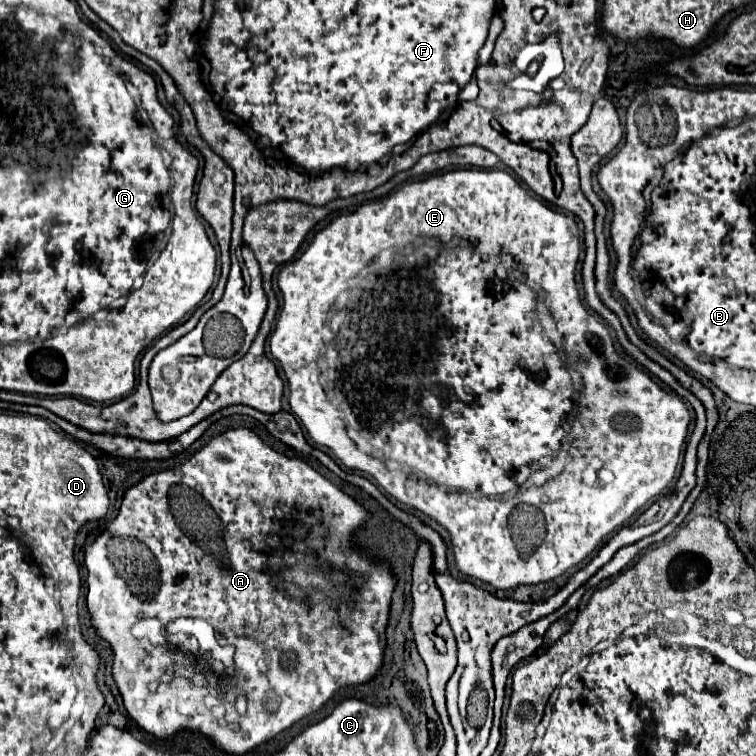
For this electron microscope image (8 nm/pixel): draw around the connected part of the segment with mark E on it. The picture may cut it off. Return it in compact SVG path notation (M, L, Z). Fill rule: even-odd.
M458 169L453 170L453 172L445 172L438 174L431 174L429 177L425 178L425 180L419 180L419 182L413 182L413 184L407 184L407 186L403 186L403 188L399 188L399 190L390 193L389 195L382 197L380 199L367 201L367 204L363 204L363 206L359 206L355 212L349 212L349 214L343 214L343 216L339 216L339 218L335 218L335 220L331 220L323 230L319 230L317 234L315 234L315 238L313 238L313 242L311 242L311 246L297 258L297 260L293 260L291 264L287 264L287 266L283 266L281 268L281 272L277 274L277 284L279 284L279 290L281 290L281 294L283 294L283 304L281 304L281 310L279 310L279 318L275 320L275 330L273 330L273 334L271 334L271 338L269 338L269 348L271 348L271 354L273 354L273 358L281 364L281 368L283 368L283 372L285 372L285 378L287 378L287 382L289 382L289 406L291 406L291 410L295 412L295 416L301 420L301 424L307 428L307 432L309 432L309 436L311 436L311 440L315 442L315 444L321 444L321 446L325 446L325 448L329 448L339 460L341 460L341 464L345 466L345 468L349 468L349 470L357 470L357 472L365 472L365 474L371 474L377 482L379 482L379 486L381 488L385 488L385 492L389 492L395 500L399 500L399 502L403 502L405 506L411 506L411 508L415 508L415 510L419 510L419 512L423 512L423 514L427 514L429 518L433 518L437 524L441 524L447 532L449 532L449 536L451 536L451 546L453 546L453 558L455 558L455 566L457 566L457 570L461 572L461 574L465 574L465 576L471 576L471 578L477 578L477 580L481 580L481 582L485 582L485 584L491 584L493 588L497 588L497 590L509 590L509 588L515 588L515 586L519 586L519 584L541 584L541 582L549 582L549 580L555 580L557 576L561 576L563 572L567 572L569 568L573 568L573 566L577 566L579 562L583 562L597 546L599 546L599 542L607 536L607 534L611 534L611 532L615 532L617 528L621 528L621 526L625 526L649 500L653 500L655 496L659 496L669 484L671 484L671 480L673 480L673 476L675 476L675 470L677 470L677 464L679 464L679 456L681 456L681 448L683 448L683 442L685 442L685 438L687 438L687 430L689 430L689 422L691 422L691 414L689 414L689 410L687 410L687 406L685 406L685 402L677 396L677 394L673 394L673 392L667 392L665 388L661 388L633 358L629 358L627 354L621 354L621 352L617 352L617 348L615 348L615 344L613 344L613 338L611 338L611 334L609 334L609 330L607 330L607 326L603 326L597 318L595 318L595 314L581 302L581 298L579 298L579 290L577 290L577 280L575 280L575 270L577 270L577 262L579 262L579 228L577 228L577 222L575 222L575 218L573 216L569 216L569 214L563 214L563 212L555 212L555 210L551 210L551 208L547 208L547 204L545 204L545 212L543 212L543 204L545 202L541 202L539 198L535 198L529 190L525 190L509 172L503 172L503 170L483 170L483 169ZM419 238L435 238L435 240L439 240L441 244L445 244L445 246L421 246L419 250L421 250L421 256L423 256L423 264L421 264L421 268L419 270L415 270L413 266L401 266L400 254L397 252L390 253L390 249L398 248L401 249L411 247L412 250L416 249L415 242L419 240ZM451 238L467 238L469 242L473 242L473 244L479 244L479 250L475 248L475 246L471 246L471 244L465 244L465 242L459 242L459 244L455 244L455 242L449 242L447 244L447 240L451 240ZM483 252L491 252L491 254L501 254L501 256L511 256L515 262L517 262L517 270L521 270L523 274L525 274L525 278L527 278L527 284L539 284L541 286L541 292L543 294L539 294L539 302L543 302L549 310L551 310L551 314L555 316L555 324L557 324L557 330L559 332L563 332L563 336L565 336L565 342L563 342L563 348L565 348L565 356L567 356L567 360L573 360L573 370L577 370L579 374L581 374L581 384L583 384L583 396L581 396L581 402L577 404L577 418L581 418L583 420L583 424L585 424L585 432L587 432L587 436L583 439L574 439L570 444L570 454L572 455L572 461L575 460L573 458L573 444L591 444L591 454L595 454L595 458L593 458L590 464L587 464L585 468L583 468L583 472L581 472L581 482L557 482L557 478L555 480L551 480L551 482L547 482L545 486L541 486L541 488L531 488L533 487L533 472L535 470L543 470L543 468L547 468L549 464L551 464L551 460L559 454L559 450L561 450L561 444L563 442L569 442L569 432L571 432L571 426L573 426L573 422L575 422L575 414L571 412L573 410L573 406L575 406L575 400L573 400L573 396L575 396L575 384L573 384L573 378L571 378L571 372L569 372L569 368L565 366L565 362L561 360L561 348L559 346L555 346L551 340L549 340L549 336L545 334L545 330L543 330L543 326L541 326L541 320L539 320L539 308L537 308L537 292L533 290L533 288L529 288L529 286L525 286L525 282L519 282L517 278L513 278L511 276L511 272L515 270L513 266L503 266L501 262L503 262L503 258L501 256L489 256L489 254L483 254ZM545 292L555 292L555 302L553 300L549 300L547 296L545 296ZM599 458L603 460L603 468L609 468L609 470L595 470L595 465L599 464ZM503 502L507 502L507 506L515 506L515 508L491 508L491 504L503 504Z

